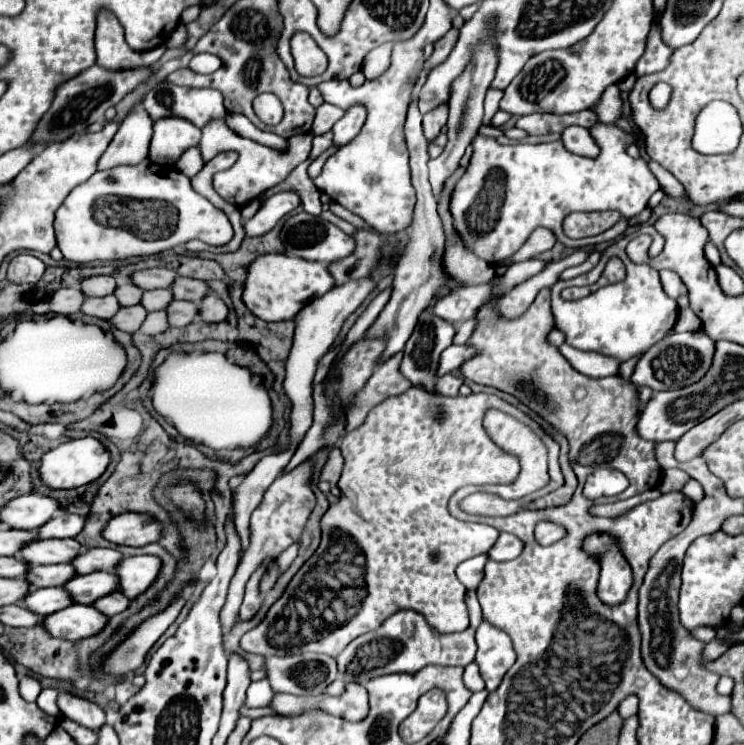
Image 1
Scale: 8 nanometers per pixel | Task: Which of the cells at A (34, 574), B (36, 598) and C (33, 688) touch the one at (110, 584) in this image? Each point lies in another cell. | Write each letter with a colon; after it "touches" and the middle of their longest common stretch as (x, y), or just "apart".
A: touches (67, 580)
B: touches (68, 594)
C: apart

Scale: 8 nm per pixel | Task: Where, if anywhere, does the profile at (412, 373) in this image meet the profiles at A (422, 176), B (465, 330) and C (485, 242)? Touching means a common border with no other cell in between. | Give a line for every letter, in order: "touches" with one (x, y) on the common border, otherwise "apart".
A: touches (414, 327)
B: touches (454, 334)
C: apart

